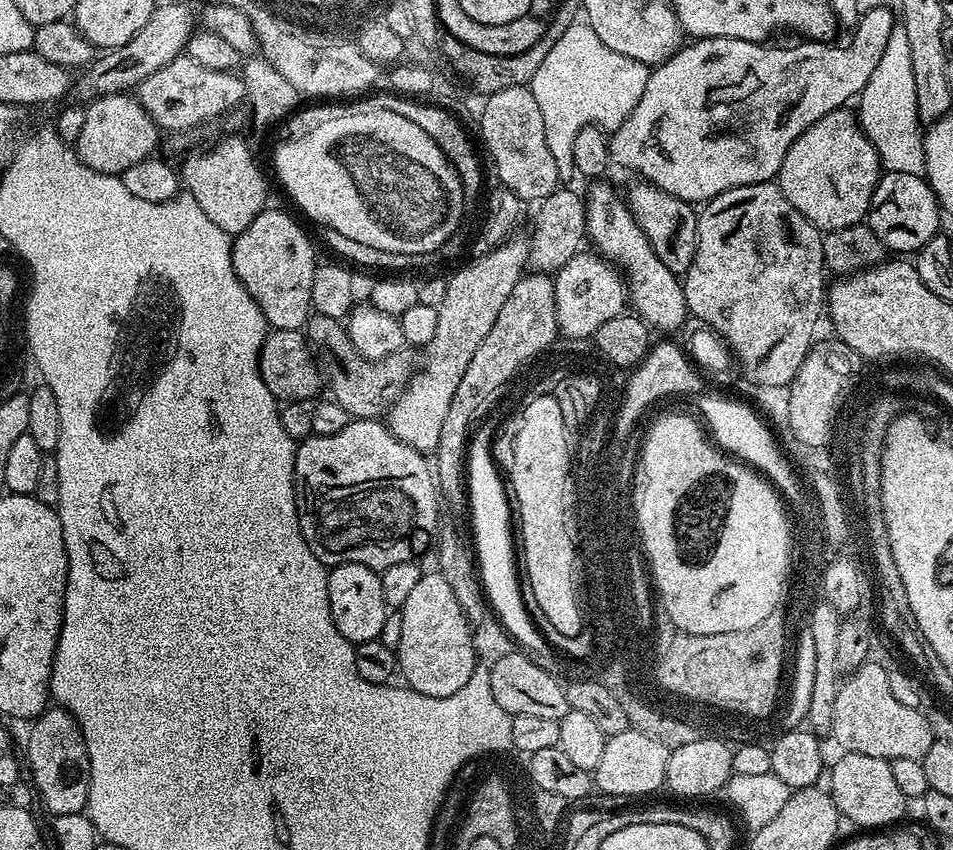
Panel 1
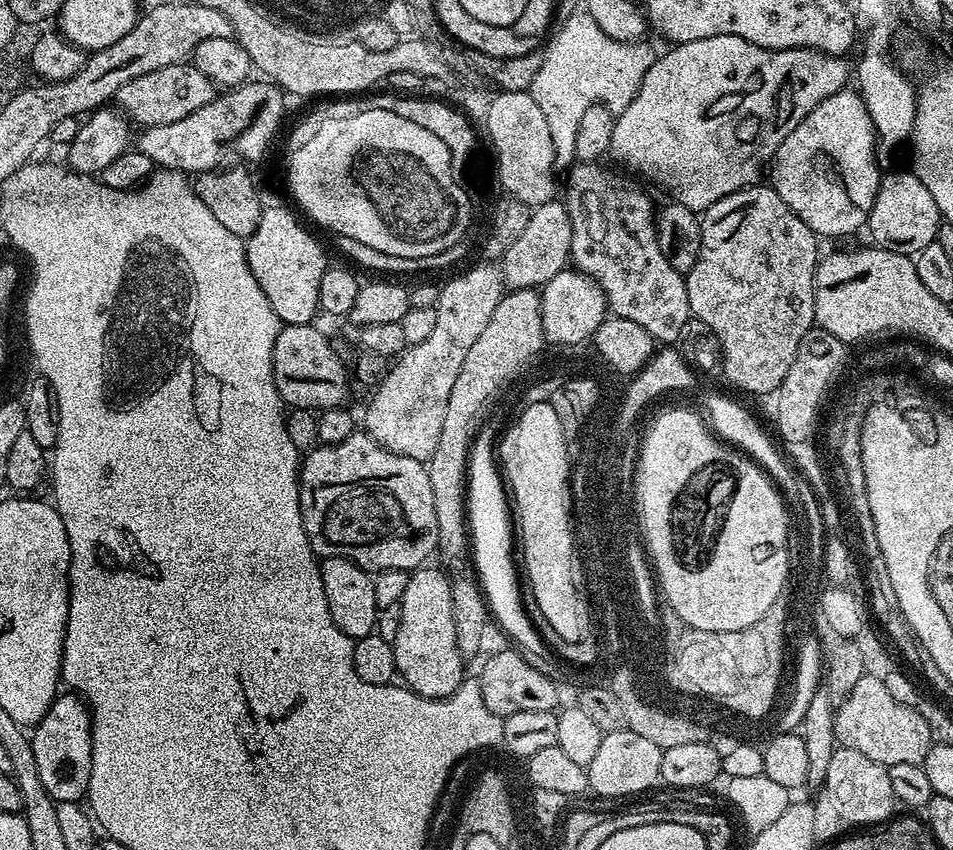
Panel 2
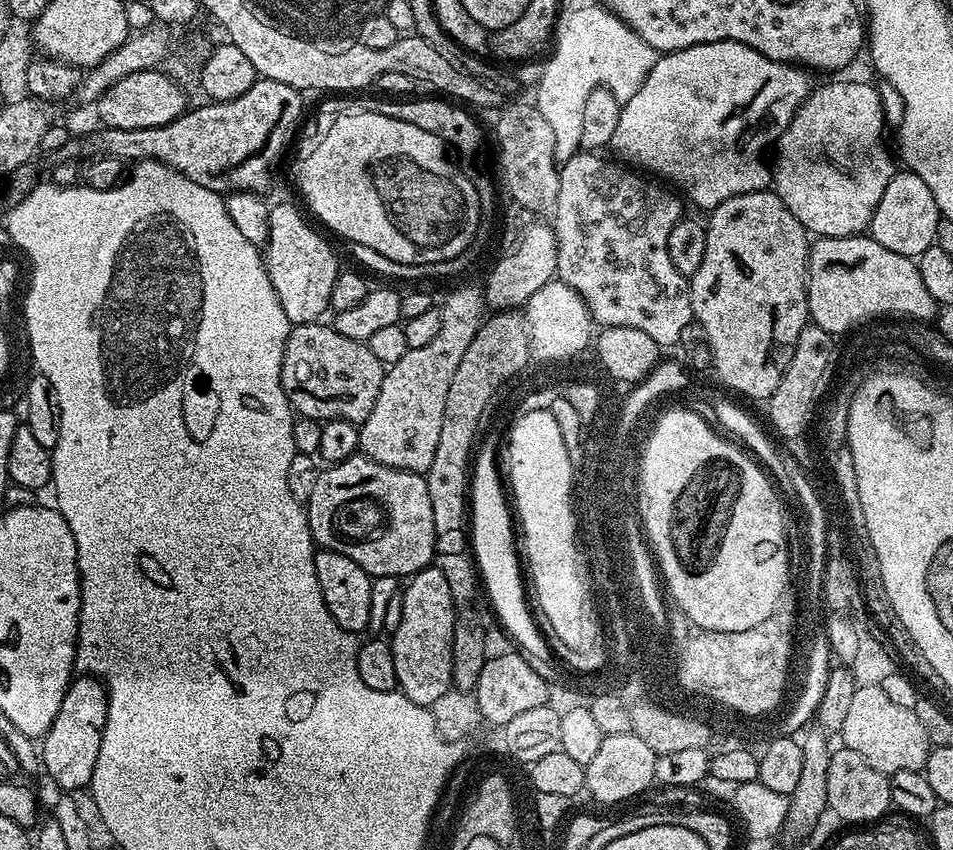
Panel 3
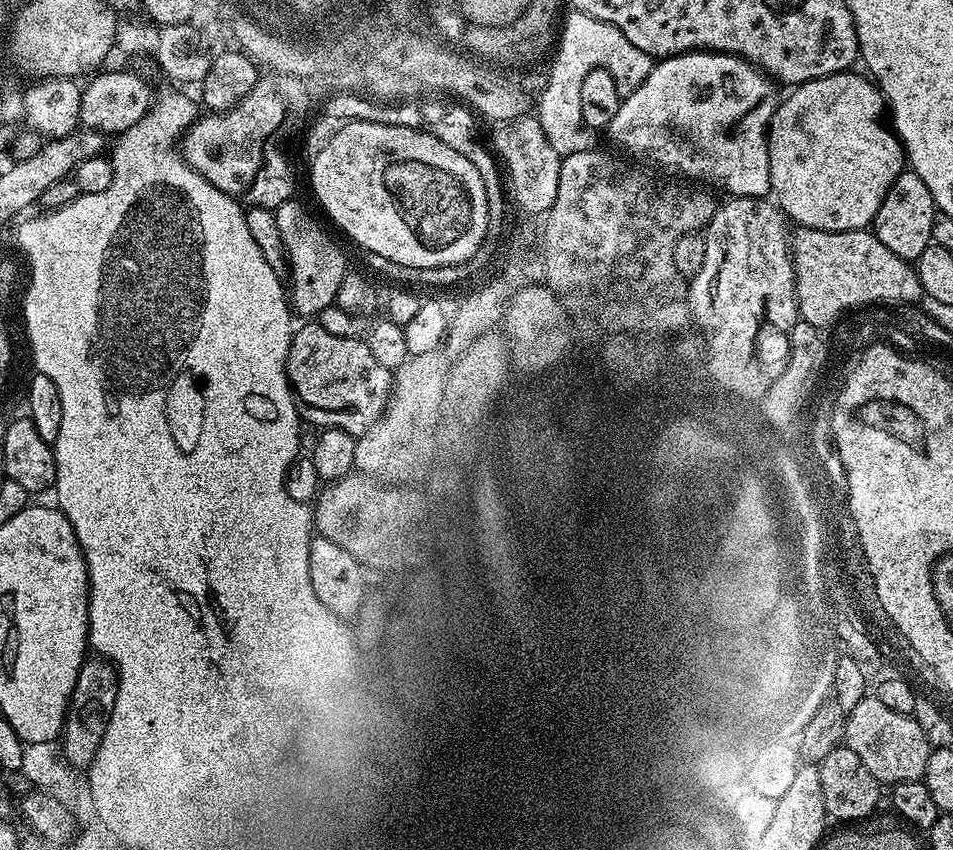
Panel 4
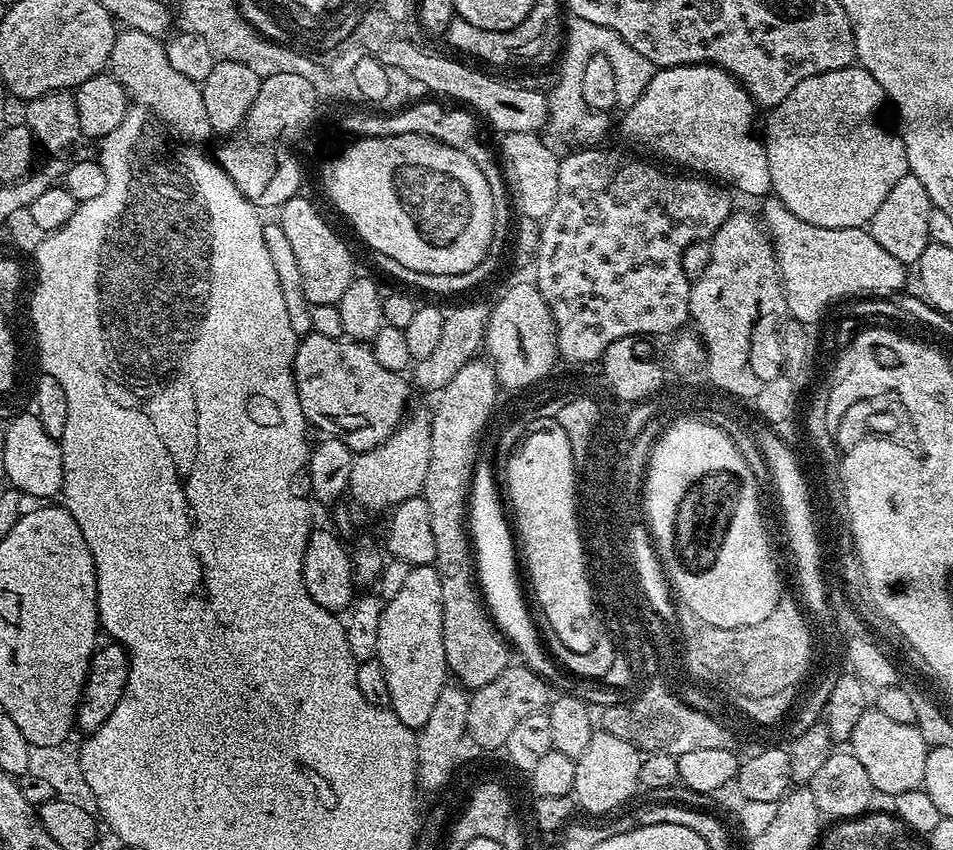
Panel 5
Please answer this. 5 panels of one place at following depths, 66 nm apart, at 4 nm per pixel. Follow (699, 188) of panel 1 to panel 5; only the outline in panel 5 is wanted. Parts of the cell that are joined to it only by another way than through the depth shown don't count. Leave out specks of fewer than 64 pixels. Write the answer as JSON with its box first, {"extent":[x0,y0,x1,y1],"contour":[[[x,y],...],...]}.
{"extent":[620,64,772,198],"contour":[[[687,64],[661,68],[655,73],[645,92],[623,113],[620,132],[630,143],[641,144],[646,151],[672,164],[681,164],[684,167],[681,169],[689,173],[703,174],[737,193],[764,198],[772,192],[772,183],[761,137],[752,136],[752,119],[756,112],[758,105],[752,95],[729,72],[712,64]]]}

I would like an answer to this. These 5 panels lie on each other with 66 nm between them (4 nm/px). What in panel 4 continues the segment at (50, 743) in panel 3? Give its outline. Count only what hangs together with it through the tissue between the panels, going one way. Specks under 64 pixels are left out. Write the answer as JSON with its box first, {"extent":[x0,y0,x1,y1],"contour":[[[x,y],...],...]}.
{"extent":[62,658,120,770],"contour":[[[103,658],[85,659],[84,665],[78,670],[78,682],[74,682],[62,733],[62,741],[64,740],[62,759],[69,767],[84,770],[92,763],[94,754],[102,742],[102,734],[106,734],[106,726],[118,702],[119,681],[120,673],[116,671],[116,667]]]}

